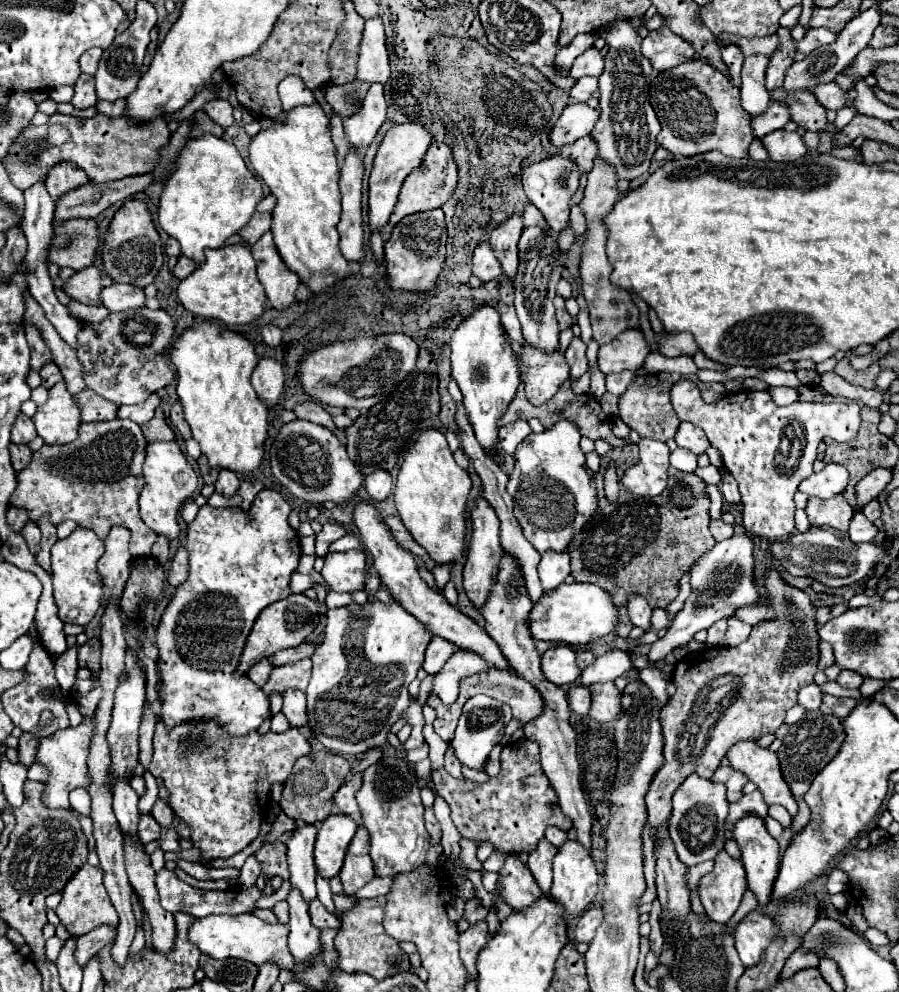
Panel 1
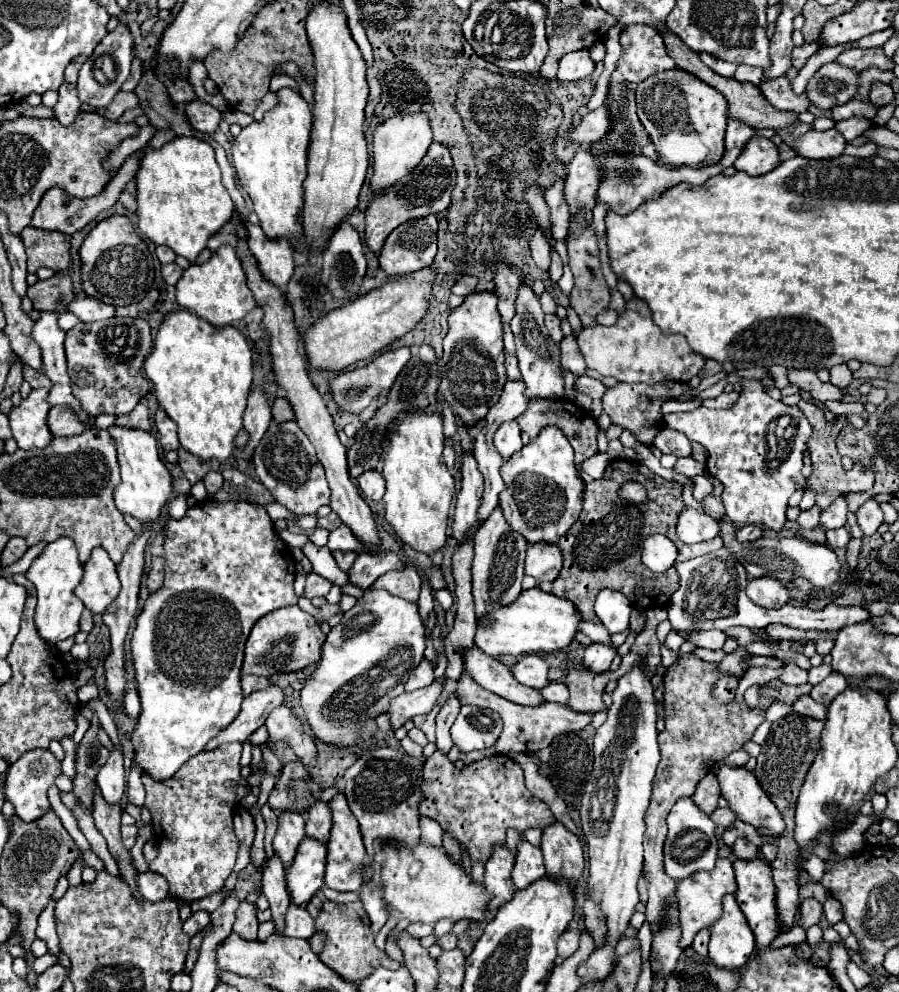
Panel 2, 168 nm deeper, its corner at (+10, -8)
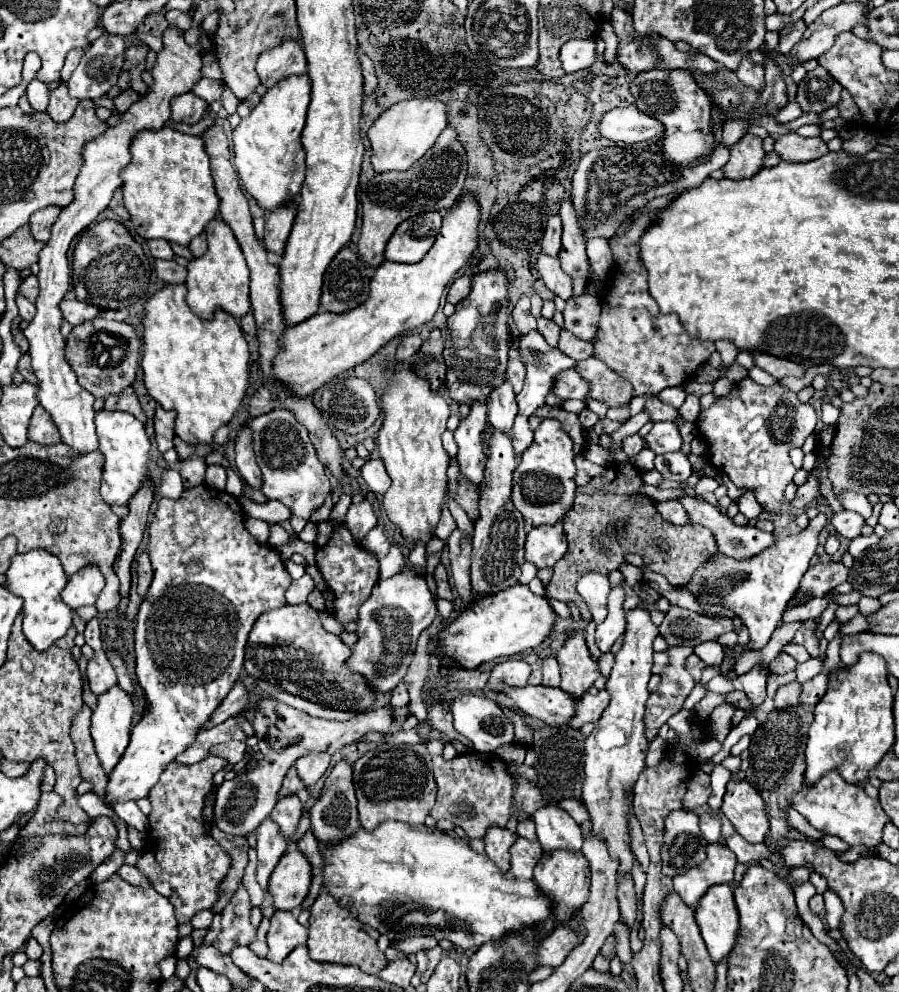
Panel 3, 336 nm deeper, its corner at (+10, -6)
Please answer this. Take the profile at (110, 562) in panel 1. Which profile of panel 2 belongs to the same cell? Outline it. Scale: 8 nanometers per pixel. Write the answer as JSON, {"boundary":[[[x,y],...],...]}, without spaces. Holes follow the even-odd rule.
{"boundary":[[[95,548],[89,562],[83,566],[83,580],[75,588],[75,596],[93,614],[103,614],[109,602],[117,598],[119,578],[115,564],[103,548]]]}

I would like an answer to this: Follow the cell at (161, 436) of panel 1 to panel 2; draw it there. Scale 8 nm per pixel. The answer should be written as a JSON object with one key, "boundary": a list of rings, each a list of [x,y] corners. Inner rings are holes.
{"boundary":[[[139,402],[135,406],[133,412],[125,414],[125,416],[117,416],[115,420],[117,426],[127,426],[127,428],[141,428],[141,430],[151,430],[151,420],[149,420],[149,410],[143,402]]]}

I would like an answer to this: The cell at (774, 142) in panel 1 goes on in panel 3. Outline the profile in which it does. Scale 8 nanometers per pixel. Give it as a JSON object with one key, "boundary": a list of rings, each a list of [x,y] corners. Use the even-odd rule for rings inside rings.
{"boundary":[[[745,134],[735,146],[731,146],[731,158],[723,168],[725,178],[731,180],[751,178],[763,168],[763,158],[765,158],[763,140],[753,134]]]}

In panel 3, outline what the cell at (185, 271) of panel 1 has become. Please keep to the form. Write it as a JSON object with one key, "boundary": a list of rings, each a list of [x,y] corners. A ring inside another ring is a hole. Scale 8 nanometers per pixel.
{"boundary":[[[155,260],[155,270],[165,284],[183,284],[187,276],[187,270],[175,260]]]}

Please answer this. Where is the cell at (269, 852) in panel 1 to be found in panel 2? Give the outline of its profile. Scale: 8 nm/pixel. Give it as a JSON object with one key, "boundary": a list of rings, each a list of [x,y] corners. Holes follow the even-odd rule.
{"boundary":[[[249,864],[245,870],[241,870],[239,874],[237,874],[237,884],[235,884],[235,896],[237,896],[237,900],[245,900],[245,896],[247,894],[251,894],[253,890],[257,890],[259,888],[259,878],[261,878],[261,868],[255,868],[253,864]]]}

